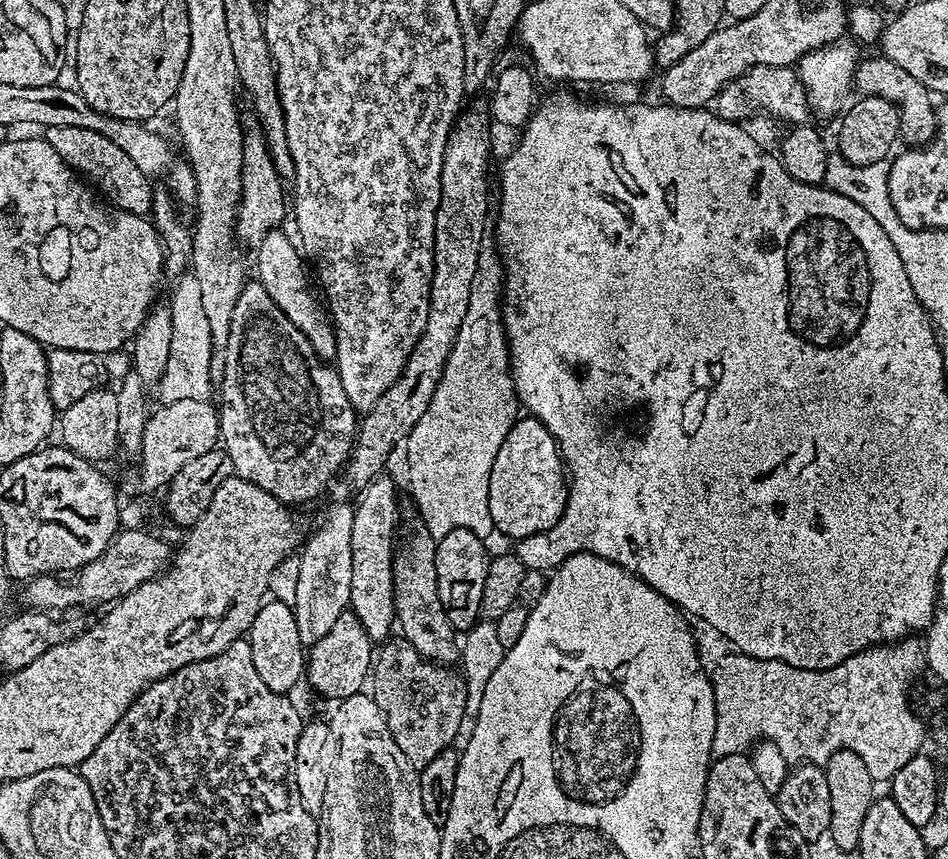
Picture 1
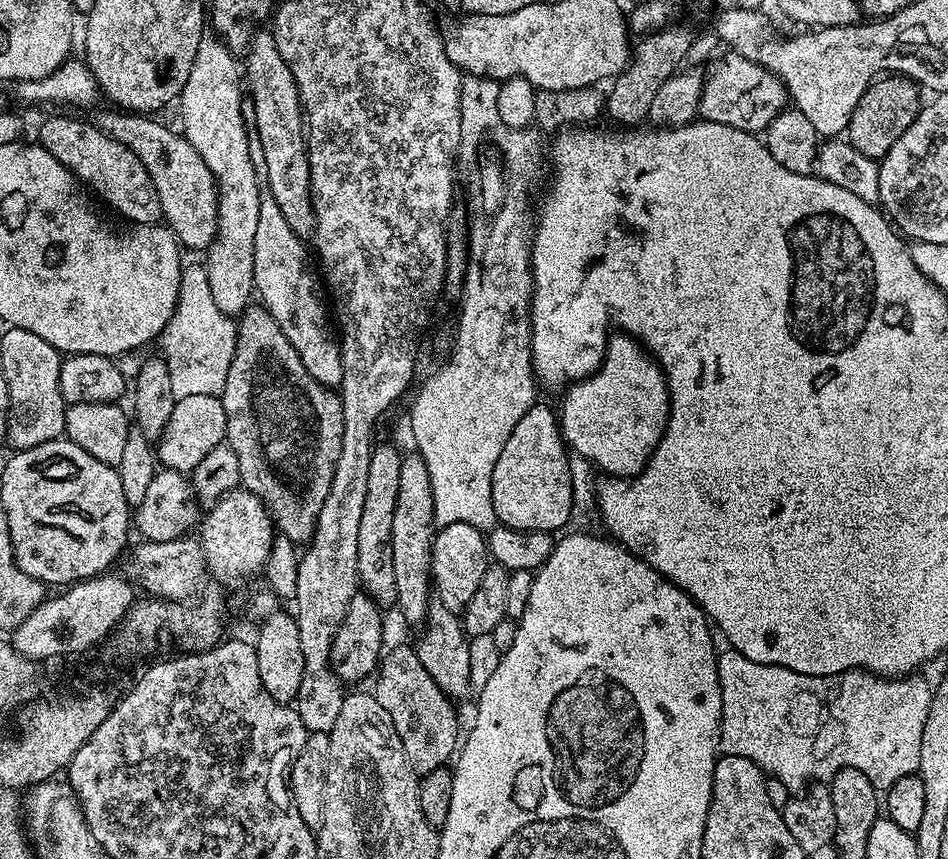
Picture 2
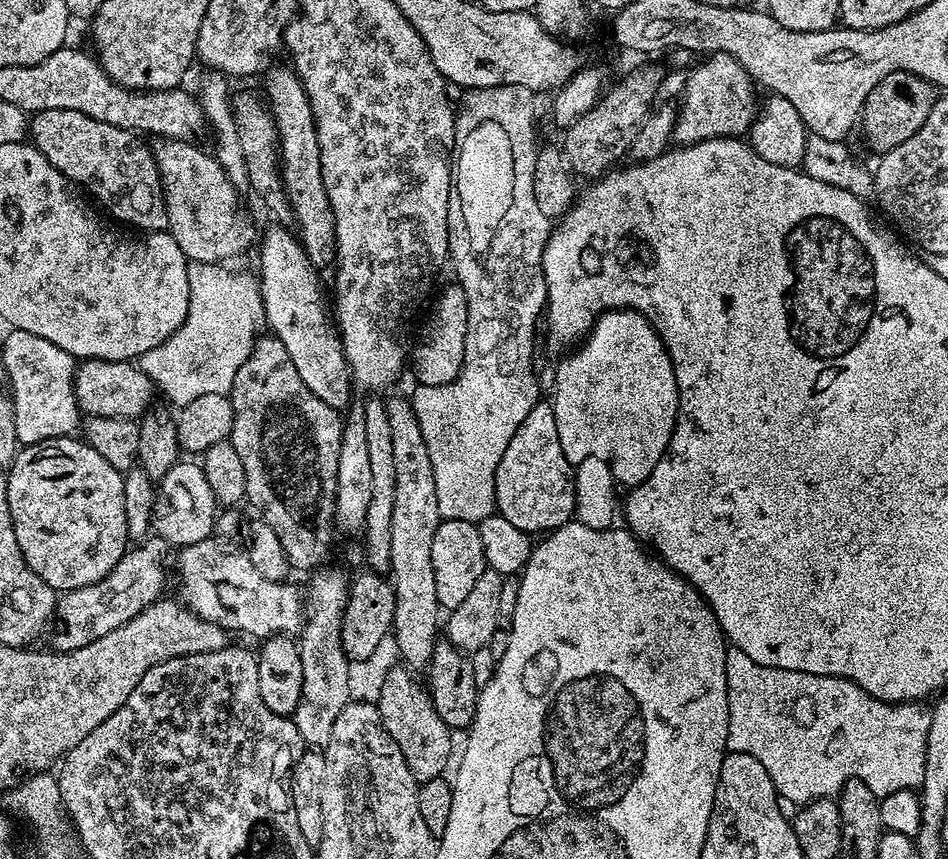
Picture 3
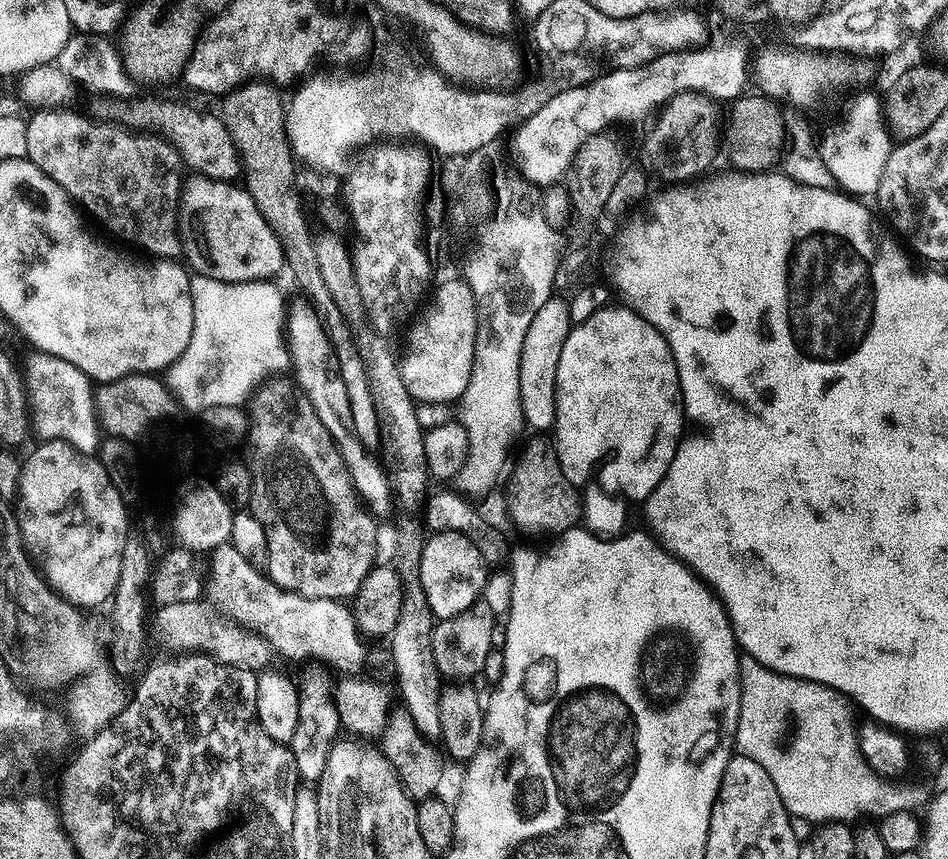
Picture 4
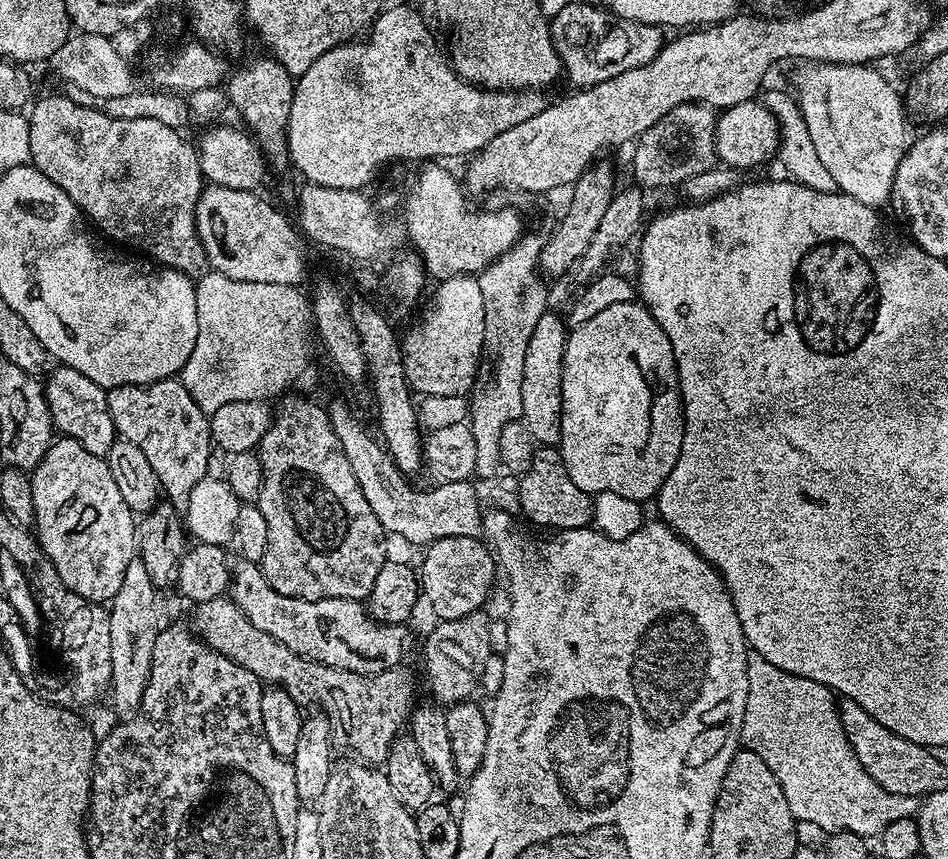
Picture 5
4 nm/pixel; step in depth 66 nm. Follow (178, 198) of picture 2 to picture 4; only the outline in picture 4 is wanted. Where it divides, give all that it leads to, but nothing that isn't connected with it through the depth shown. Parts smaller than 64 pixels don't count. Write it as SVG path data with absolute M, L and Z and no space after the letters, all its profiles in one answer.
M192 174L183 181L178 209L178 231L182 252L193 273L244 282L272 280L286 268L284 247L274 230L262 218L262 210L250 198L248 189L230 180Z

